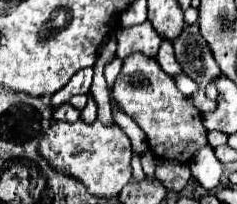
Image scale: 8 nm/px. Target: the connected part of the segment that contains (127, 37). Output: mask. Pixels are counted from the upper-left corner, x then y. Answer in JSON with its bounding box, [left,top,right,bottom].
[116,22,162,60]

